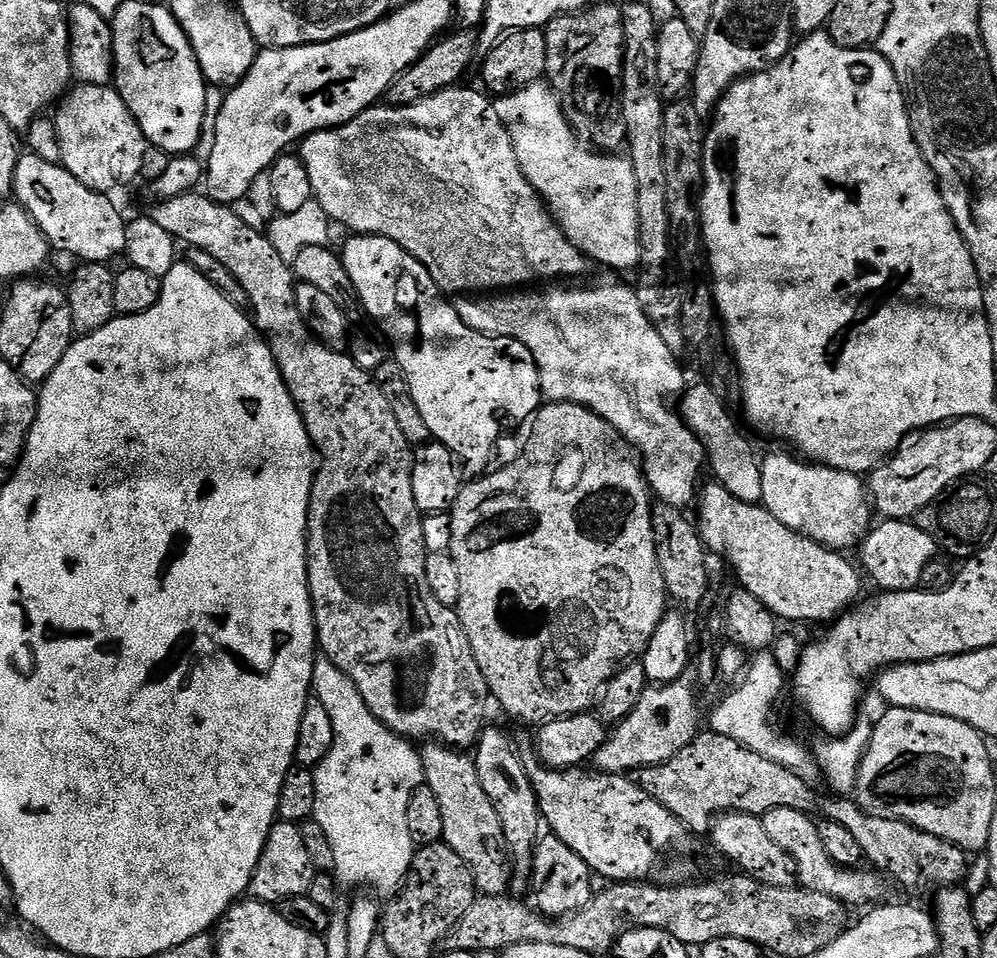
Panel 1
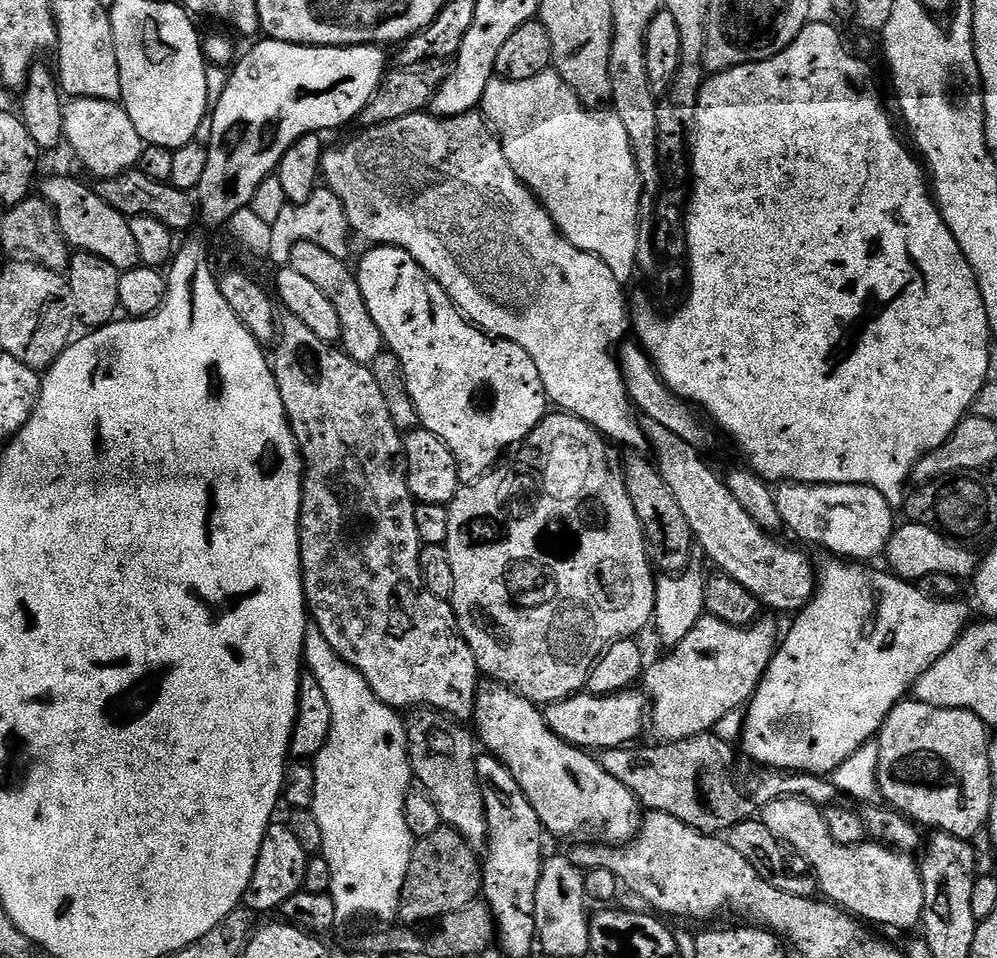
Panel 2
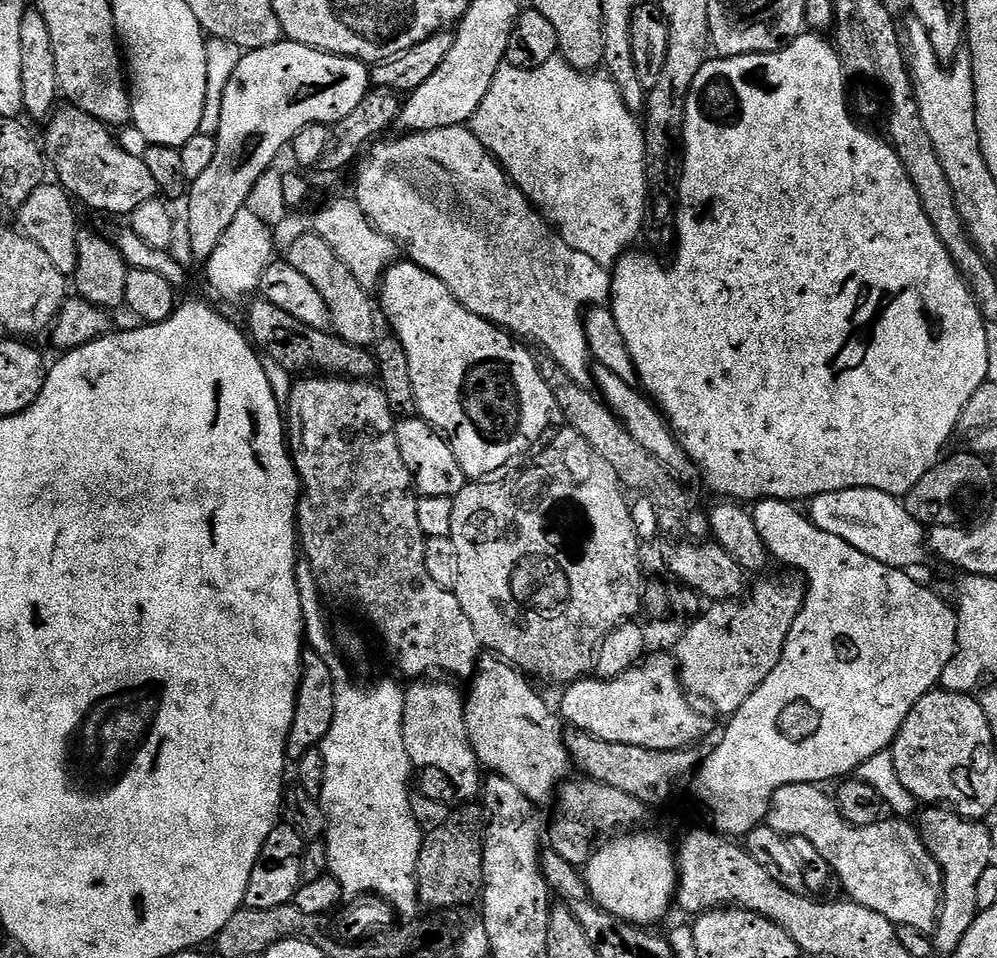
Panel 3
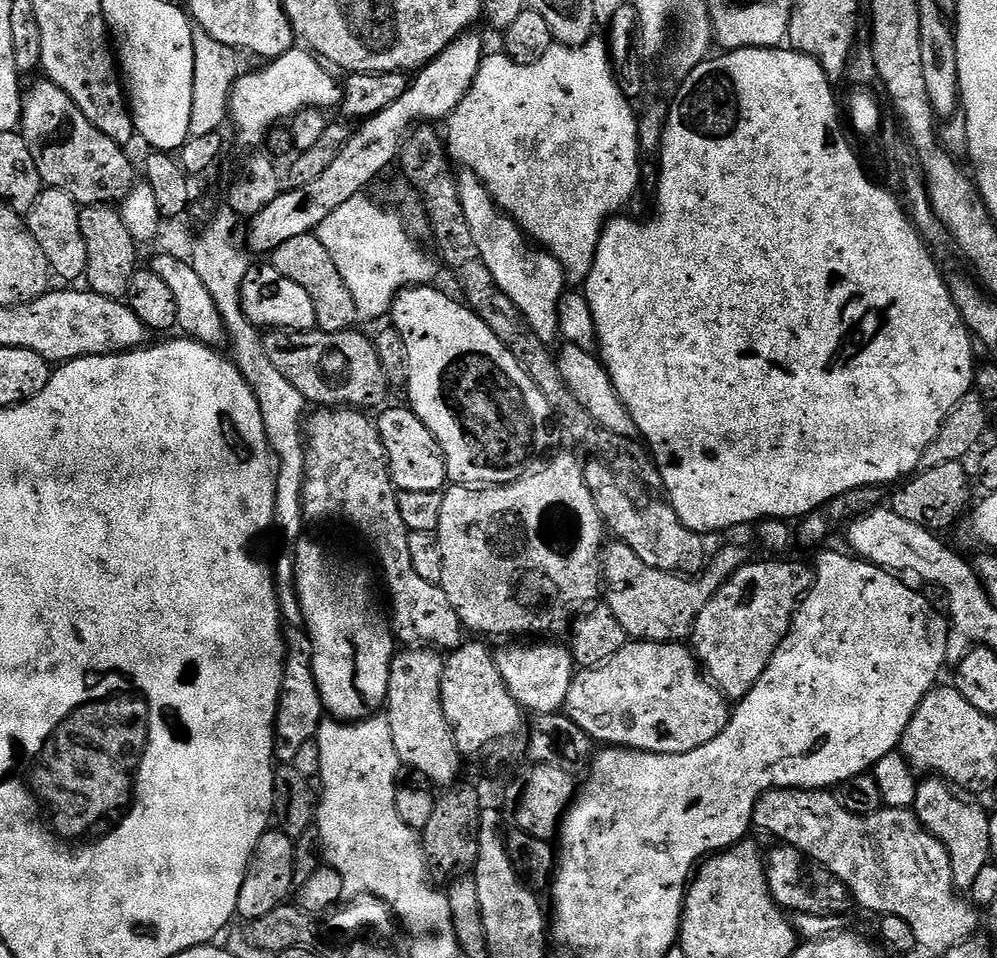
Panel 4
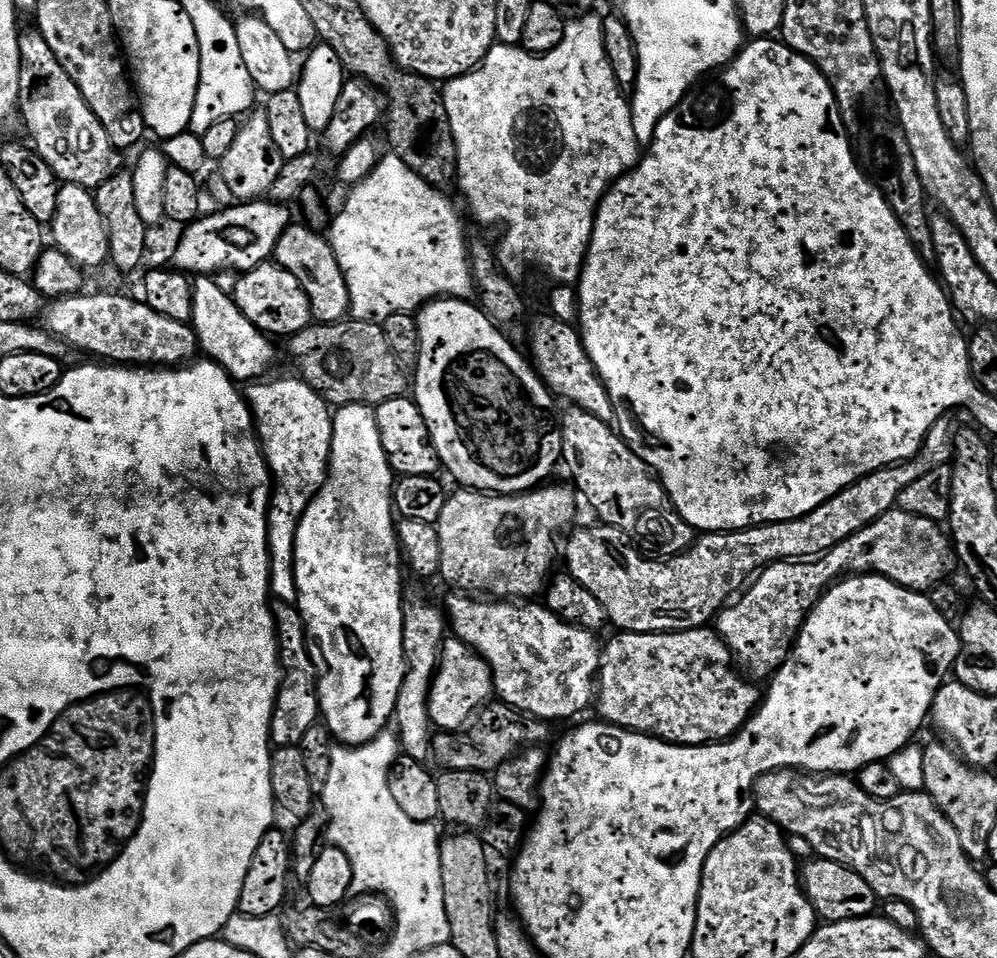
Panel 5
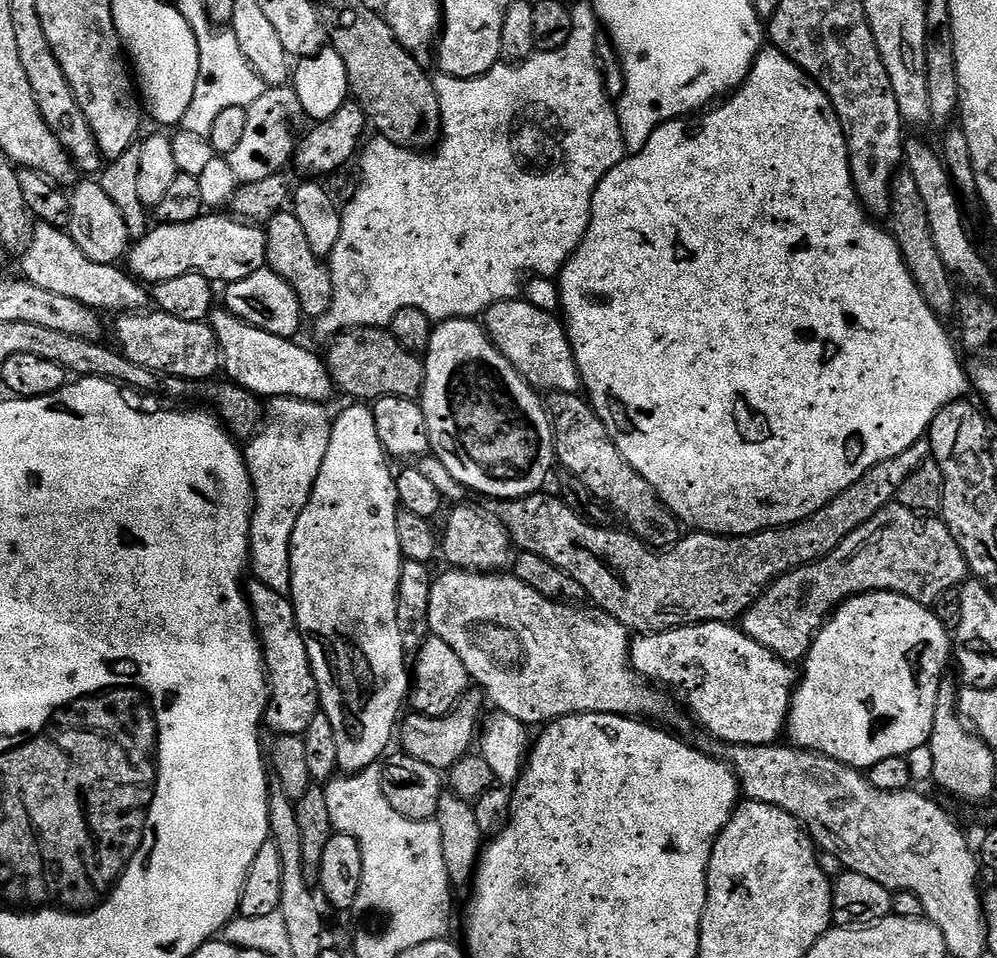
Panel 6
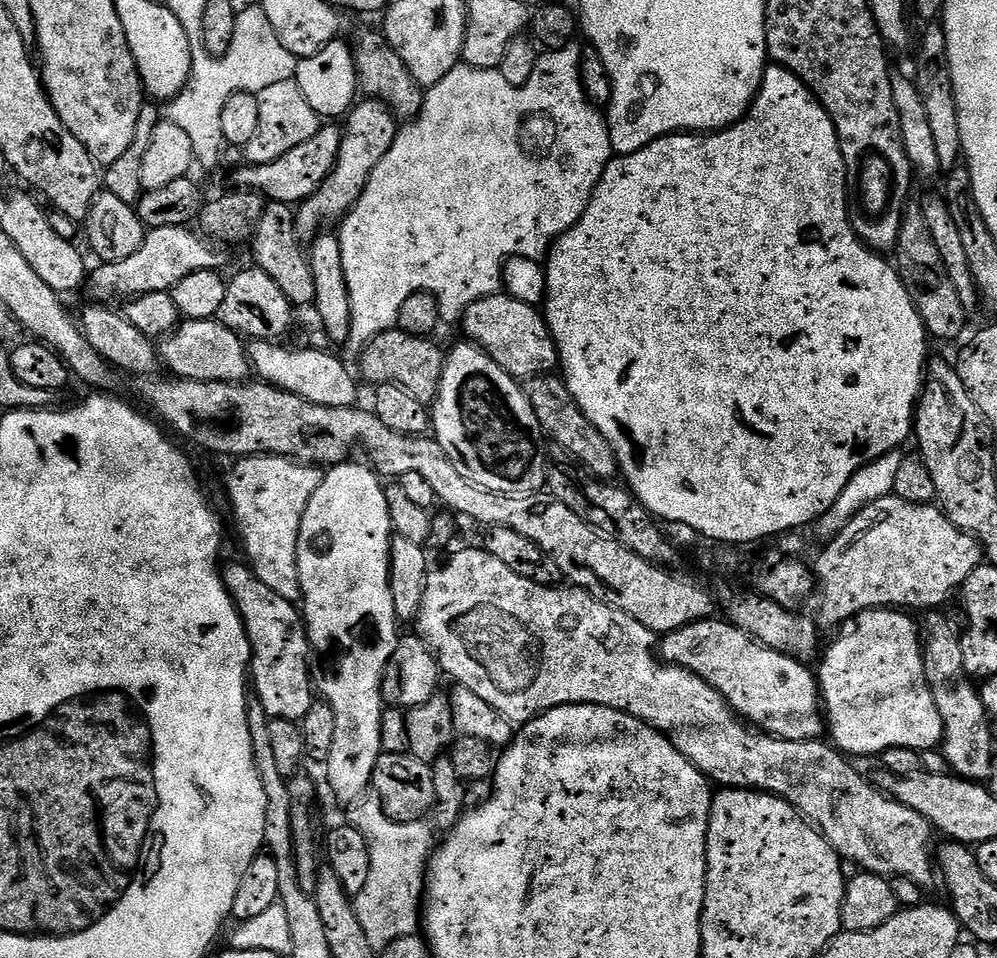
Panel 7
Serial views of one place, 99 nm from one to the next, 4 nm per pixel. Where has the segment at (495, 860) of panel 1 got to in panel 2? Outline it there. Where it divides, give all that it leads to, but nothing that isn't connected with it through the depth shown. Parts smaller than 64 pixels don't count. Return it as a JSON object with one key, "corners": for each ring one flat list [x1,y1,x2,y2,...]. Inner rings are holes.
{"corners":[[420,710,413,716,416,717,409,719,406,724,413,777,420,780,434,798,441,821,462,834,471,848,483,849,488,843,488,823,476,773,478,744,473,733,469,729,468,733,461,721,447,716,445,712]]}

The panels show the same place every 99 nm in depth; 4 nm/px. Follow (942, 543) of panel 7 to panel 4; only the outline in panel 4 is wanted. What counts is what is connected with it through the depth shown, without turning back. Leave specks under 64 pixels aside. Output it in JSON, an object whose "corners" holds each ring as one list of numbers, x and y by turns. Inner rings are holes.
{"corners":[[760,560,757,564,745,562,730,579,702,606,690,633,691,643,699,659,706,667,713,684,729,698,743,698,757,684,770,666,774,654,782,647,788,632,792,629,792,619,805,596,812,588,814,572,811,567,796,560]]}

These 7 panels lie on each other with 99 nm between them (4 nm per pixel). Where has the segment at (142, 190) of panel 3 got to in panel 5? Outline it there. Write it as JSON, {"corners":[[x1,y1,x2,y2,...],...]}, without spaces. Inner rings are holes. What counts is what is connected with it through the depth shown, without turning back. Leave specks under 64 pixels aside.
{"corners":[[29,28,29,32,20,32,19,119,24,119,32,135,31,147,60,181,95,190,122,171,121,149,110,142,110,134,106,134,102,122,98,122,94,110,90,110,86,98,82,98,82,90,78,90,74,78,66,74,62,62,58,62,39,28]]}

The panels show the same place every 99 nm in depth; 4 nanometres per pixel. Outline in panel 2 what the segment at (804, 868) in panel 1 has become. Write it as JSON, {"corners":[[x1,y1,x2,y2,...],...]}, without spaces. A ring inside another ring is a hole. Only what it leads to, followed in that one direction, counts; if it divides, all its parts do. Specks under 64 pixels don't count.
{"corners":[[797,796,770,802,762,810,762,819,774,836,803,858,810,872,812,868,825,892,823,895,837,907,869,925,912,928,921,923,924,883,920,877,920,865,915,859,912,861,909,853,885,848,875,842,854,846,834,842,834,834,830,834,830,828,826,826,823,811]]}

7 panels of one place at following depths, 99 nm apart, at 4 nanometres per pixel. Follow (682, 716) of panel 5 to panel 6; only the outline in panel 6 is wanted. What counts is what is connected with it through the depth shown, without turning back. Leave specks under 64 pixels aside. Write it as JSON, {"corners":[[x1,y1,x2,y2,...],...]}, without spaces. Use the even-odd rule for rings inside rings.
{"corners":[[715,620,714,622,705,622,705,624,687,624,681,628,668,628,665,632,650,632,640,634,631,641,630,644,630,667,637,676,643,678,647,683,653,686,659,686,661,689,669,690,673,688,678,695,684,696,684,704,688,707,688,712,709,732,712,736,717,736,721,740,721,745,731,746,733,744,771,744,775,745,779,736,783,737,788,723,788,711,792,705,792,694,794,691,794,672,785,660,780,660,772,652,766,650,754,638,750,638,735,623]]}

